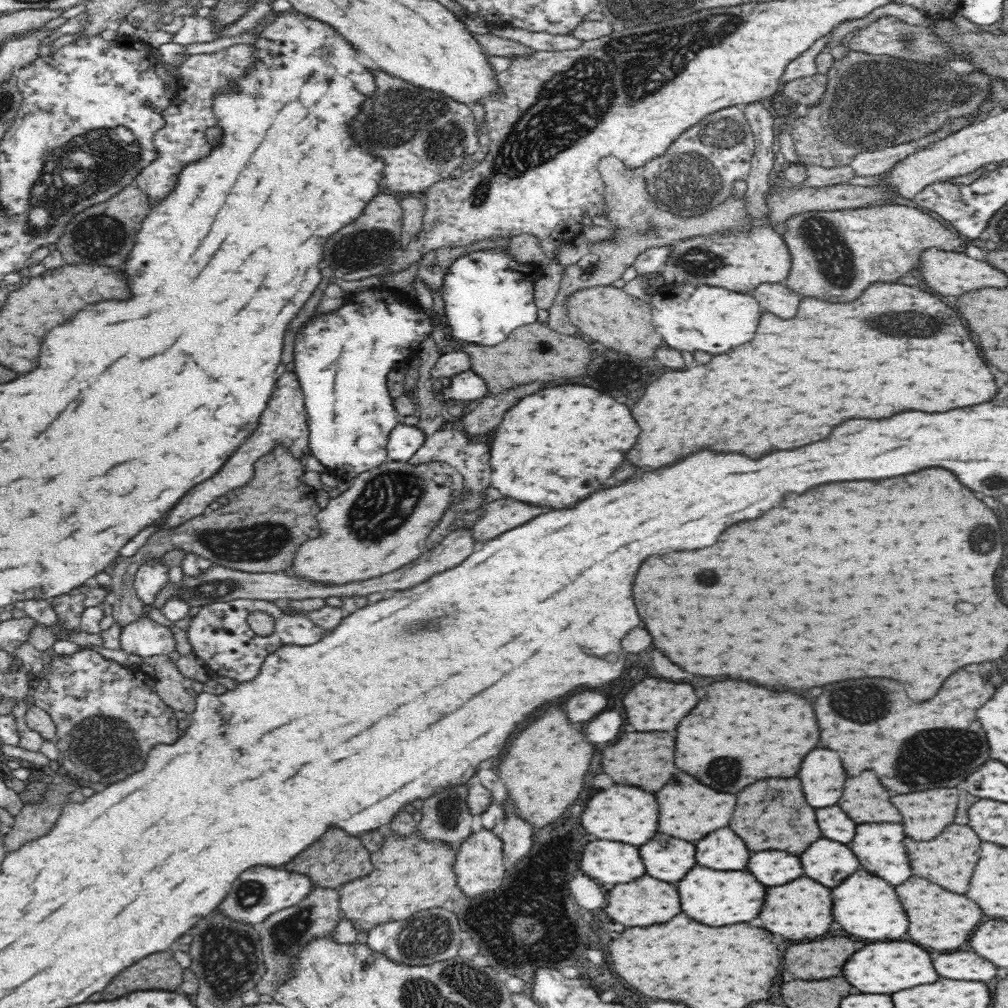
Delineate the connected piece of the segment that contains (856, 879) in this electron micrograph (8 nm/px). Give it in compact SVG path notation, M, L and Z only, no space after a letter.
M856 870L840 886L832 888L832 916L844 932L862 940L898 940L908 932L908 918L904 916L894 888L864 870Z

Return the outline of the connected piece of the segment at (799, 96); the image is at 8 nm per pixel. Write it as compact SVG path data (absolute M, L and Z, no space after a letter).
M816 73L794 82L784 84L783 92L802 109L804 106L812 107L824 94L827 87L827 76Z

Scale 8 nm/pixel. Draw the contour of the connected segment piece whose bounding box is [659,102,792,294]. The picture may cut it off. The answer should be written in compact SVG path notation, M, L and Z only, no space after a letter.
M760 102L743 106L743 111L749 128L753 132L755 148L752 150L751 170L747 178L746 192L743 192L745 210L744 227L725 229L713 233L693 236L678 241L668 254L659 274L664 277L665 284L688 282L690 284L709 284L727 288L741 293L751 293L760 284L783 283L792 268L792 255L790 249L780 236L774 225L768 207L766 195L771 190L771 178L776 170L774 164L774 126L773 118Z

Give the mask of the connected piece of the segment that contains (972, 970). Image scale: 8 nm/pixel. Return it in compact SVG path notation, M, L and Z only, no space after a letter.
M950 952L950 954L938 954L932 958L934 970L942 978L950 980L978 980L988 982L996 976L996 968L988 964L988 960L970 954L970 952Z

